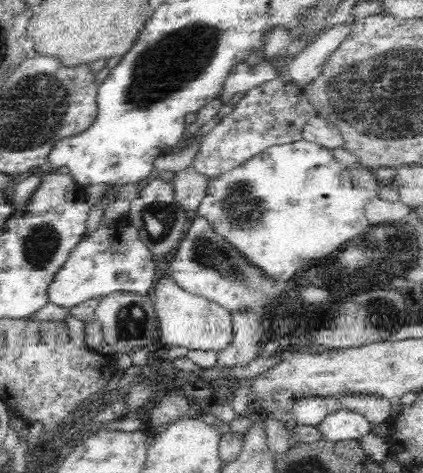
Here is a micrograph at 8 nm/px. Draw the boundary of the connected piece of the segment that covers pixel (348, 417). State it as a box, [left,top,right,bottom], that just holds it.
[317,408,373,442]

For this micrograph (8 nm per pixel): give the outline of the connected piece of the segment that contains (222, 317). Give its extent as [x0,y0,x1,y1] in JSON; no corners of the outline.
[152,276,234,354]

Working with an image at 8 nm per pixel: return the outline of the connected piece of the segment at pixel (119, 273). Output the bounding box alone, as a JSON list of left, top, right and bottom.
[49,216,156,309]

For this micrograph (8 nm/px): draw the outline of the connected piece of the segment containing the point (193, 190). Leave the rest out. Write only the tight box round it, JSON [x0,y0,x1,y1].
[170,166,209,213]

